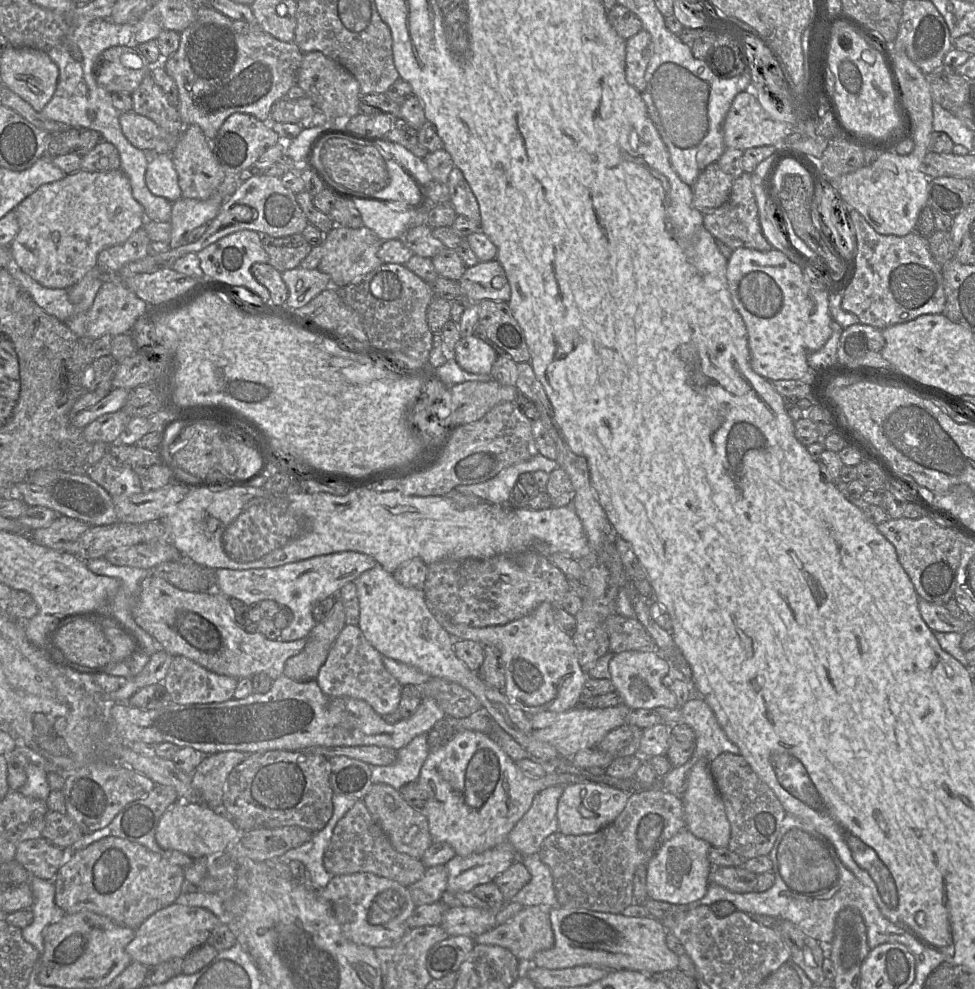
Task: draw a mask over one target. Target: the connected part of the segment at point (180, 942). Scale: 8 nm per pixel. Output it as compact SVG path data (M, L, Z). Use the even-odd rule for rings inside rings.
M172 904L152 914L136 930L135 937L127 945L126 951L132 961L148 967L155 966L171 958L185 958L191 951L207 943L212 930L220 919L211 911L193 906Z

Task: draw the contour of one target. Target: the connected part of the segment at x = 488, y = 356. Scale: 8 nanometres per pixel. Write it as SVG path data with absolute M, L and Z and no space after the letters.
M475 335L461 337L453 351L459 366L470 373L490 374L498 357L496 351Z

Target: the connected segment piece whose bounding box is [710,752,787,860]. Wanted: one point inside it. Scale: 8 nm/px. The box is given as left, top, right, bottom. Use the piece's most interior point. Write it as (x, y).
(755, 813)

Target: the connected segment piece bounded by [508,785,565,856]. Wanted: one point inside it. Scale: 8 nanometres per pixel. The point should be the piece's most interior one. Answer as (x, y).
(540, 821)

